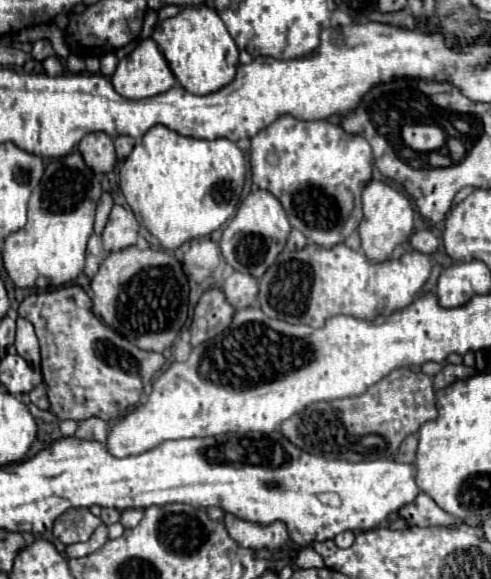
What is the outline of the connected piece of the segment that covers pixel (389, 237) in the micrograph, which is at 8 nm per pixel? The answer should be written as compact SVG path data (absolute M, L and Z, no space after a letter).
M372 180L362 192L362 208L364 208L364 218L358 226L358 234L362 240L362 252L374 264L386 262L392 258L394 248L398 244L404 244L412 234L414 210L410 206L410 200L402 192L394 190L392 186Z

